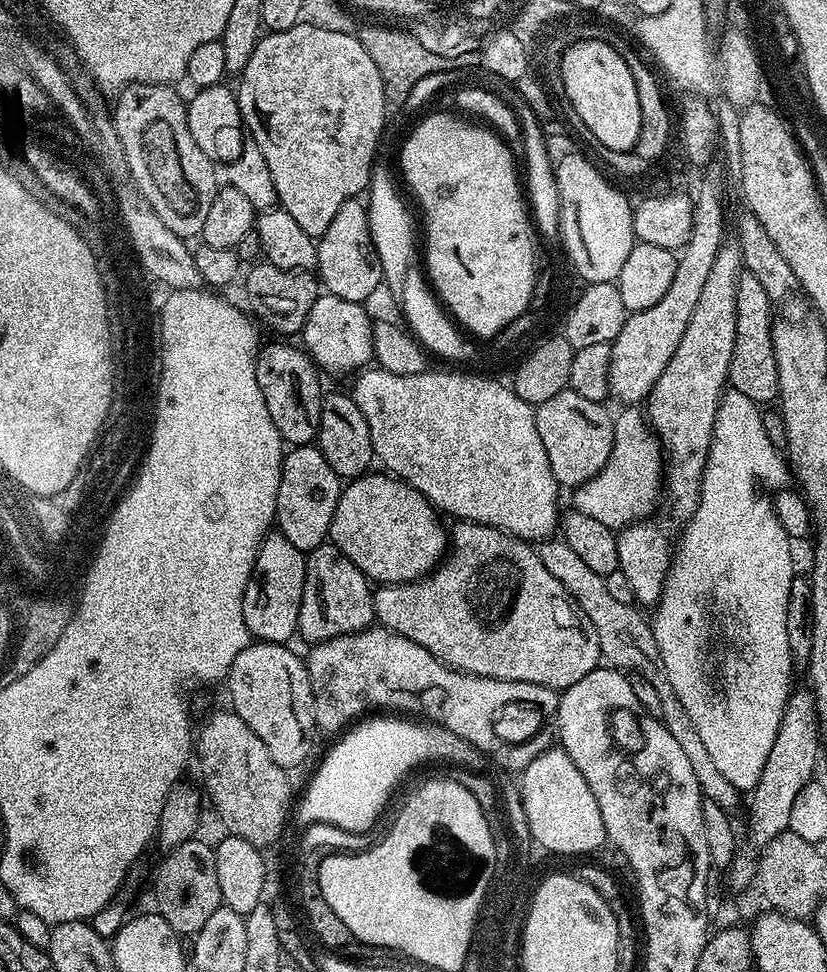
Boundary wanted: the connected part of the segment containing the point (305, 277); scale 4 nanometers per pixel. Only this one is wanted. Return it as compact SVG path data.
M256 262L252 268L243 273L244 292L248 295L247 307L251 313L260 318L259 323L281 332L281 337L292 338L292 335L303 333L304 323L310 314L310 306L322 295L322 285L311 271L291 272L267 262Z

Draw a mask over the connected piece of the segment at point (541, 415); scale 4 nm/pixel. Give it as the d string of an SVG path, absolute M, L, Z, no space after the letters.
M571 390L554 394L554 398L546 398L546 402L535 405L538 434L542 437L546 458L550 458L550 470L557 485L564 487L565 484L568 490L579 488L591 480L608 459L608 451L612 449L614 416L604 407L603 403L590 402L590 398L582 398L582 394Z

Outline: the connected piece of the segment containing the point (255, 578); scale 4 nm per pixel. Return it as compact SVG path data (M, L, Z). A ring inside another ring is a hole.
M278 530L269 531L268 535L264 537L262 546L256 555L256 569L252 571L252 578L249 580L242 598L242 618L246 618L248 631L257 641L266 644L287 645L288 639L297 635L298 614L304 597L307 565L305 553L300 552L298 546L291 544Z

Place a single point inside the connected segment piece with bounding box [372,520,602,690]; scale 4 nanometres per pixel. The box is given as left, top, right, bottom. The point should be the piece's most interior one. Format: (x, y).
(491, 609)

